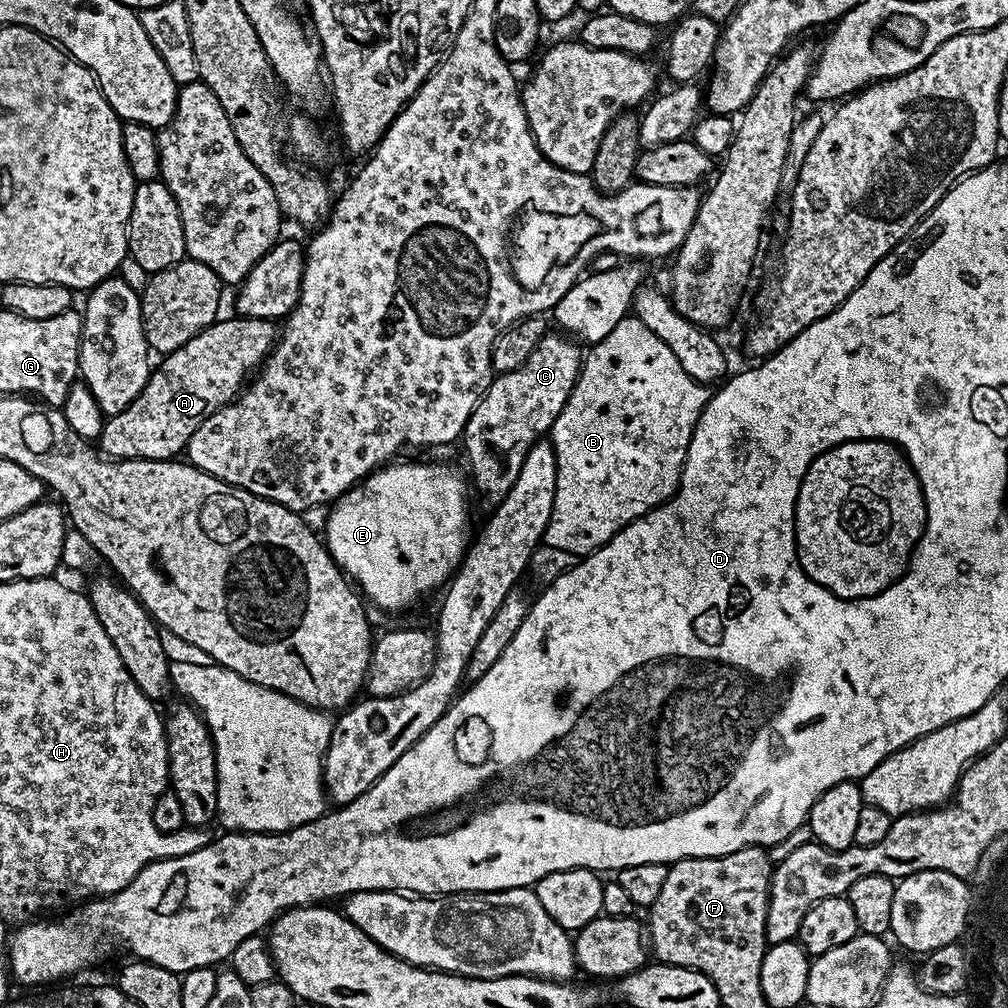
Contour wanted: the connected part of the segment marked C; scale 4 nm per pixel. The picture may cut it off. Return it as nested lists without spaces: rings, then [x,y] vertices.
[[[547,334],[541,338],[541,341],[534,346],[533,352],[526,358],[526,362],[516,370],[493,375],[492,385],[488,387],[478,406],[474,406],[466,422],[462,445],[464,444],[464,456],[468,459],[467,475],[470,480],[472,475],[477,490],[484,496],[503,498],[511,490],[518,478],[518,470],[522,470],[522,462],[526,462],[526,454],[541,438],[551,433],[558,414],[562,414],[562,406],[566,406],[574,390],[574,382],[580,373],[582,352],[575,348],[577,345],[567,335],[556,335],[560,336]]]

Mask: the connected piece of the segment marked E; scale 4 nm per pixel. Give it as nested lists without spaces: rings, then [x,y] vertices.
[[[392,462],[387,466],[381,466],[376,471],[365,476],[359,484],[348,489],[338,500],[327,509],[328,521],[324,524],[322,539],[336,561],[337,566],[345,576],[351,578],[358,585],[359,591],[363,593],[369,601],[373,600],[380,608],[389,608],[396,612],[399,608],[408,608],[415,600],[423,598],[427,592],[432,592],[435,588],[443,589],[446,582],[451,581],[455,571],[460,567],[460,561],[466,555],[466,540],[464,544],[464,480],[465,477],[455,472],[448,464],[400,464]]]

